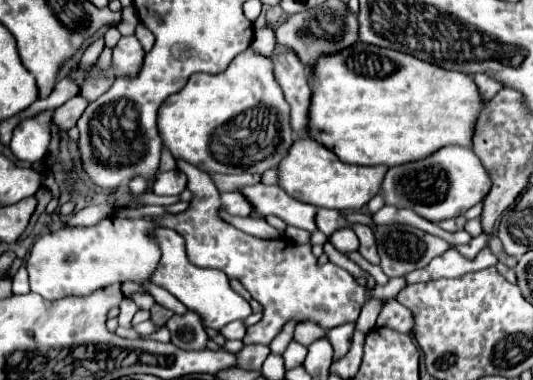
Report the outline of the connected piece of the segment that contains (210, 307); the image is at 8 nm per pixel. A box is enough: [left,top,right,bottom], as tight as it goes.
[151,228,251,330]

